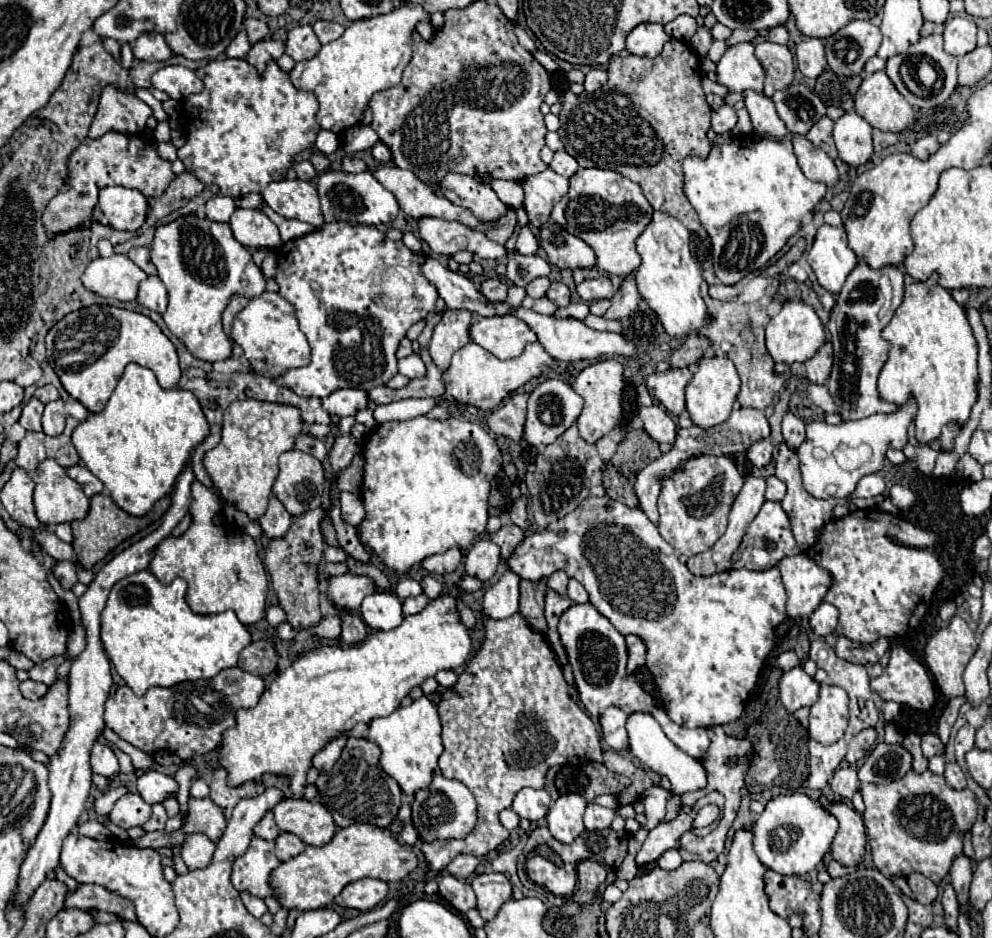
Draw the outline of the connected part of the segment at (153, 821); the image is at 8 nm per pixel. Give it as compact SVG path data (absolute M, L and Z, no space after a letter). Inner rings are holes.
M154 803L154 805L152 805L152 815L150 815L150 819L142 825L142 829L144 829L144 831L162 831L166 819L168 819L168 815L166 815L162 803Z

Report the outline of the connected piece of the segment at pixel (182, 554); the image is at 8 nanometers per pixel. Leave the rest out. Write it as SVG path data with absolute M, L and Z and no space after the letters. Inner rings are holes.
M200 481L192 483L192 513L190 529L180 537L166 537L150 561L150 573L164 585L182 577L188 583L186 601L190 609L198 615L214 615L222 611L234 611L242 625L254 625L264 617L268 577L264 565L258 557L256 543L246 533L228 531L224 527L214 527L212 517L222 511L220 497Z

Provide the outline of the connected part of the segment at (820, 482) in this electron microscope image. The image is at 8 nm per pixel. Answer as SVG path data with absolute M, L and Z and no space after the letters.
M906 405L906 409L898 409L892 415L874 415L860 421L842 421L840 425L828 425L824 421L808 423L806 439L796 451L800 459L804 489L816 499L852 495L856 483L864 475L880 471L888 445L894 449L902 449L906 445L908 441L906 431L912 419L914 405Z

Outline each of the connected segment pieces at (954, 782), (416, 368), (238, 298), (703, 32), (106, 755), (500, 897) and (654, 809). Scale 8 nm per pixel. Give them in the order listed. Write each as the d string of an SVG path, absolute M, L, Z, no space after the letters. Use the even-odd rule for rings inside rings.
M948 763L944 777L946 777L948 785L954 787L954 789L964 789L964 787L966 787L966 775L964 775L964 771L960 769L958 763Z
M408 355L408 357L398 361L398 369L408 379L414 379L414 377L422 377L426 367L424 367L424 363L422 363L422 359L418 355Z
M234 295L232 299L230 299L230 303L228 303L228 307L226 307L226 311L224 311L224 331L226 331L226 335L230 335L230 325L232 325L232 319L234 319L234 315L240 311L240 309L244 309L246 305L248 305L248 297L244 297L244 295Z
M703 25L698 28L694 37L688 41L688 44L699 57L704 57L707 55L712 42L711 30Z
M98 741L90 749L90 763L92 763L92 771L98 773L98 775L110 777L110 775L118 773L118 759L110 751L110 747L106 747Z
M482 873L474 877L472 889L478 897L478 911L484 921L490 921L498 909L512 899L510 881L502 873Z
M654 785L646 789L646 793L642 793L642 801L646 807L646 819L648 819L644 829L654 829L662 821L666 813L666 801L670 799L670 795L672 795L670 791L654 787Z

